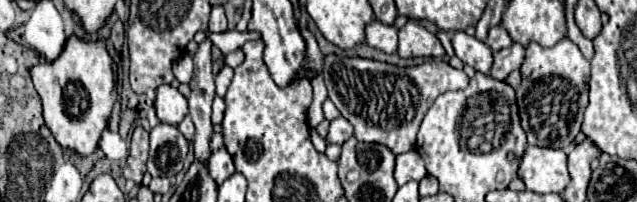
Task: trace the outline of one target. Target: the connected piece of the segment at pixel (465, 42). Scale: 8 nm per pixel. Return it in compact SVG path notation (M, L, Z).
M455 32L453 48L457 58L463 64L473 66L481 74L489 74L493 66L493 52L485 42L479 42L475 36L467 36L465 32Z

